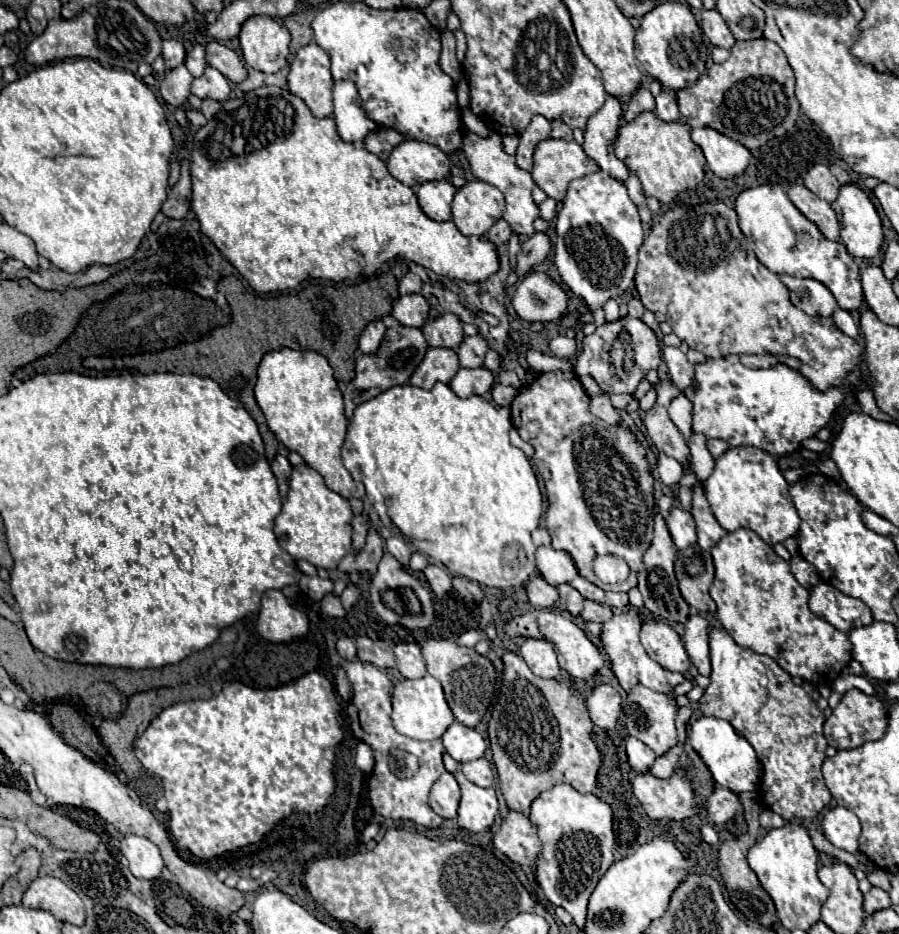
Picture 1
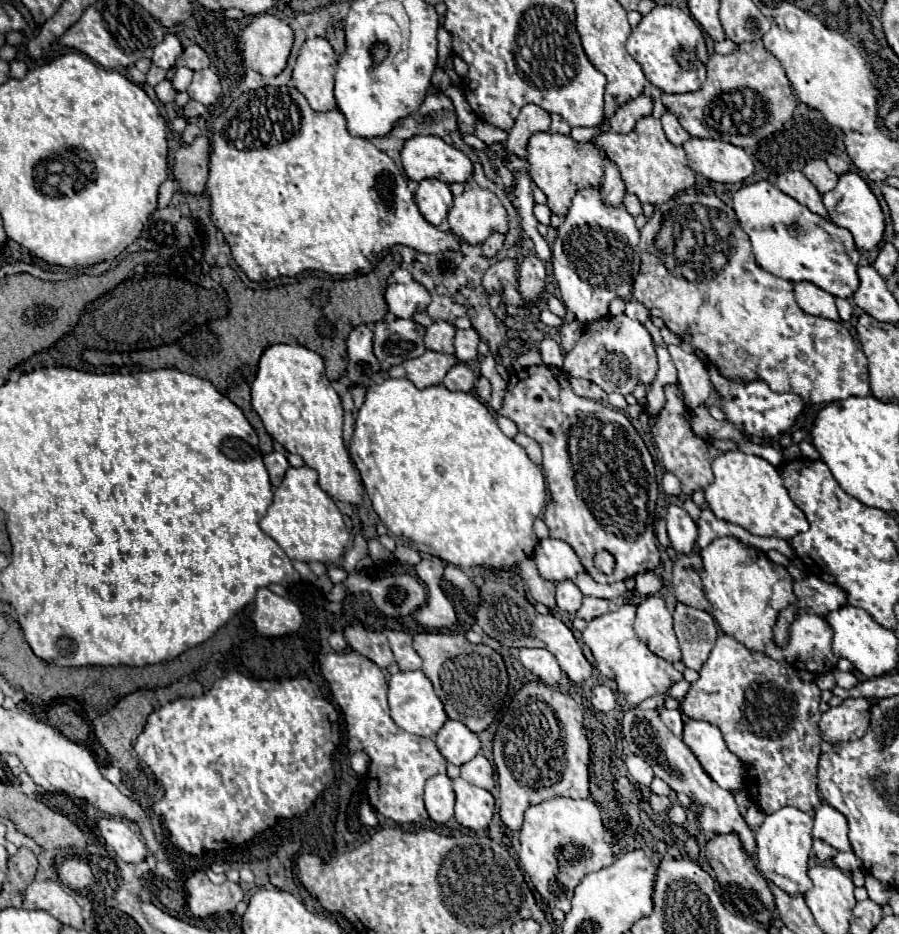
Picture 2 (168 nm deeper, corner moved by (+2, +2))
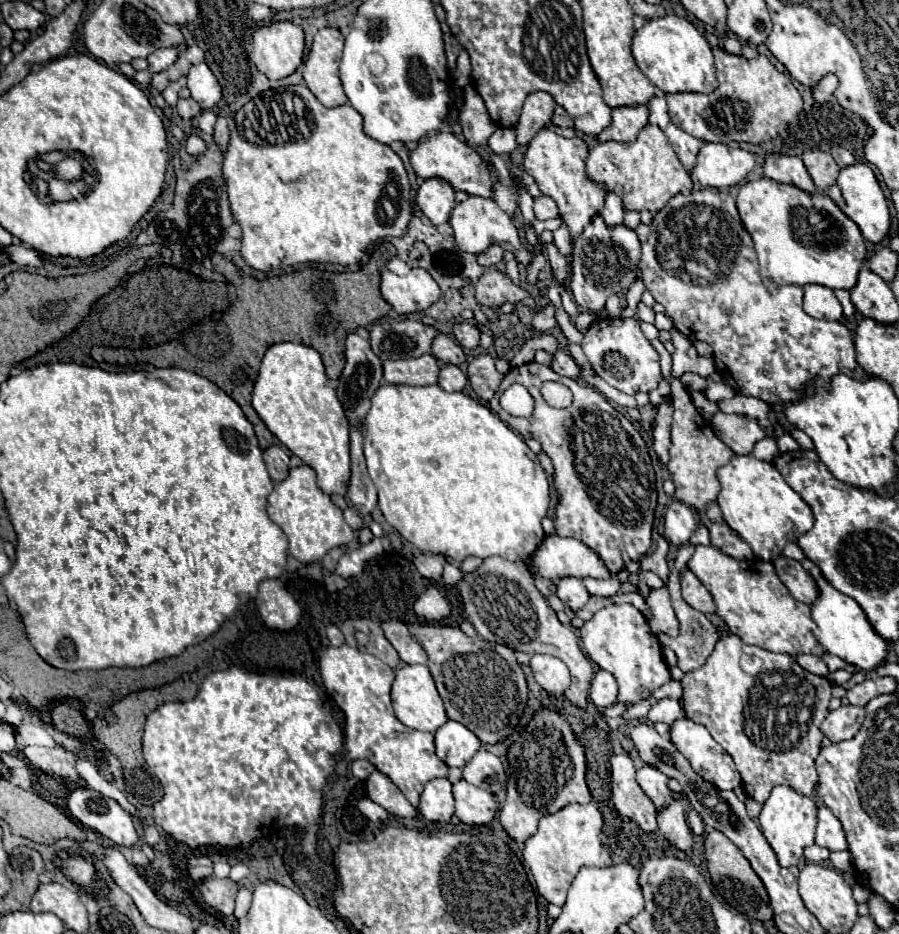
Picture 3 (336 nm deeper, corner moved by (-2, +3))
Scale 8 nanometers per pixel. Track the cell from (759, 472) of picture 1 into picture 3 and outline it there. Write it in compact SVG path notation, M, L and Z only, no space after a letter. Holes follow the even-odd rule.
M734 455L728 465L716 473L722 489L718 493L718 505L724 521L752 547L756 557L774 561L786 543L796 541L802 533L814 525L814 515L804 499L784 481L780 471L754 455Z

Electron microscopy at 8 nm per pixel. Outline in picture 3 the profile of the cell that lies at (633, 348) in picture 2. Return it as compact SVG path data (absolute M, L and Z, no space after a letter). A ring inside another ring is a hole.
M598 317L584 333L584 339L580 345L596 375L622 393L628 393L628 395L636 395L638 391L646 393L656 389L656 385L662 381L658 353L652 347L652 343L644 337L636 319Z

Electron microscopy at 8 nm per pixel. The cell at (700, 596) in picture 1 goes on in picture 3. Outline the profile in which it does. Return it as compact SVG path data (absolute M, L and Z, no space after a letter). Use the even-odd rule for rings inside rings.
M688 567L680 573L680 585L682 585L682 597L690 607L694 607L696 611L702 611L706 615L716 613L712 595L706 591L706 587L700 583L700 579Z

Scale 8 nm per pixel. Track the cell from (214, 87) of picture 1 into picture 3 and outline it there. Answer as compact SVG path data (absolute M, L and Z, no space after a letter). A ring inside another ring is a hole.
M206 63L190 67L188 89L192 93L192 99L196 99L202 109L212 109L222 97L220 85Z

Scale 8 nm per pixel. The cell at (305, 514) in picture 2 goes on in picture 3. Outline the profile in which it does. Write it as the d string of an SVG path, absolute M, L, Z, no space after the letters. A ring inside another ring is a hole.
M308 465L290 469L288 477L280 481L268 497L268 515L288 537L288 551L300 563L320 561L330 549L348 545L354 539L354 531L346 525L342 511L332 503L330 495L322 493L316 485L316 473Z

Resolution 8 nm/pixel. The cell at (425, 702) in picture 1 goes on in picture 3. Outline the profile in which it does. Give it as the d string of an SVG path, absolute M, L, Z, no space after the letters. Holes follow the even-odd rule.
M404 665L396 671L396 679L392 685L392 707L394 707L396 717L406 727L416 729L416 731L436 733L436 729L448 721L444 703L436 691L436 685L434 685L426 665Z

